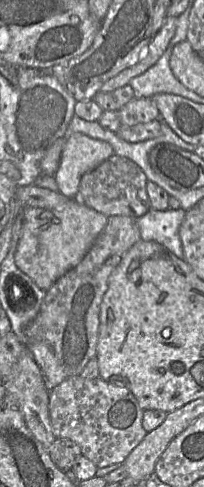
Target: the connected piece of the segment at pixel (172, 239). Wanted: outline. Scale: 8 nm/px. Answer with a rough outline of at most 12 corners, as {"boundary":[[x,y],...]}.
{"boundary":[[151,208],[137,218],[141,240],[184,259],[186,211]]}

